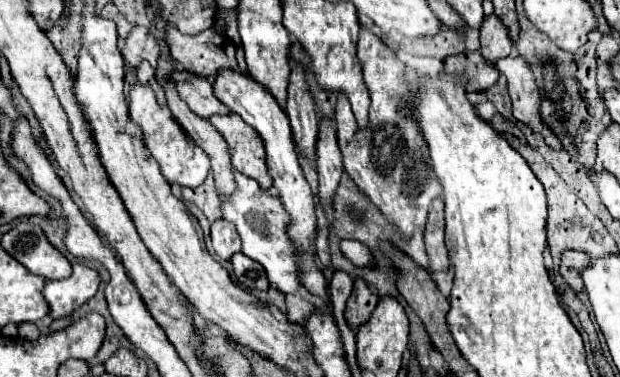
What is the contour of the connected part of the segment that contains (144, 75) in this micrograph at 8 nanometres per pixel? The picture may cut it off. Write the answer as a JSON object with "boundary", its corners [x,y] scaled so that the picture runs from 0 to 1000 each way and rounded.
{"boundary":[[[227,164],[224,175],[221,175],[221,218],[227,218],[227,223],[237,223],[237,228],[244,228],[247,233],[247,244],[253,249],[253,260],[256,260],[256,271],[260,276],[266,276],[266,255],[263,255],[263,233],[253,223],[253,212],[250,212],[250,186],[237,170],[237,164]]]}

